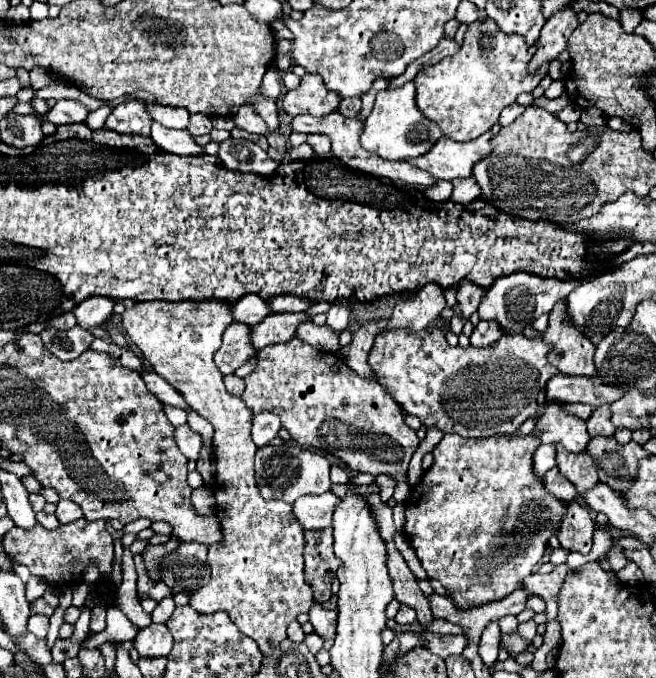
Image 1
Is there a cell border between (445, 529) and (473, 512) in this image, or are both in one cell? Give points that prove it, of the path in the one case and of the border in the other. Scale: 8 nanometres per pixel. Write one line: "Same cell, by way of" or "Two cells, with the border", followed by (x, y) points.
Same cell, by way of (450, 530), (463, 510)

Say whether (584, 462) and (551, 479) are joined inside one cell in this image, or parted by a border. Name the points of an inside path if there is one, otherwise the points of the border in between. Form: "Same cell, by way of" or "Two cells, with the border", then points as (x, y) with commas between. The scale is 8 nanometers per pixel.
Two cells, with the border (557, 467), (560, 473), (577, 489), (579, 497)

